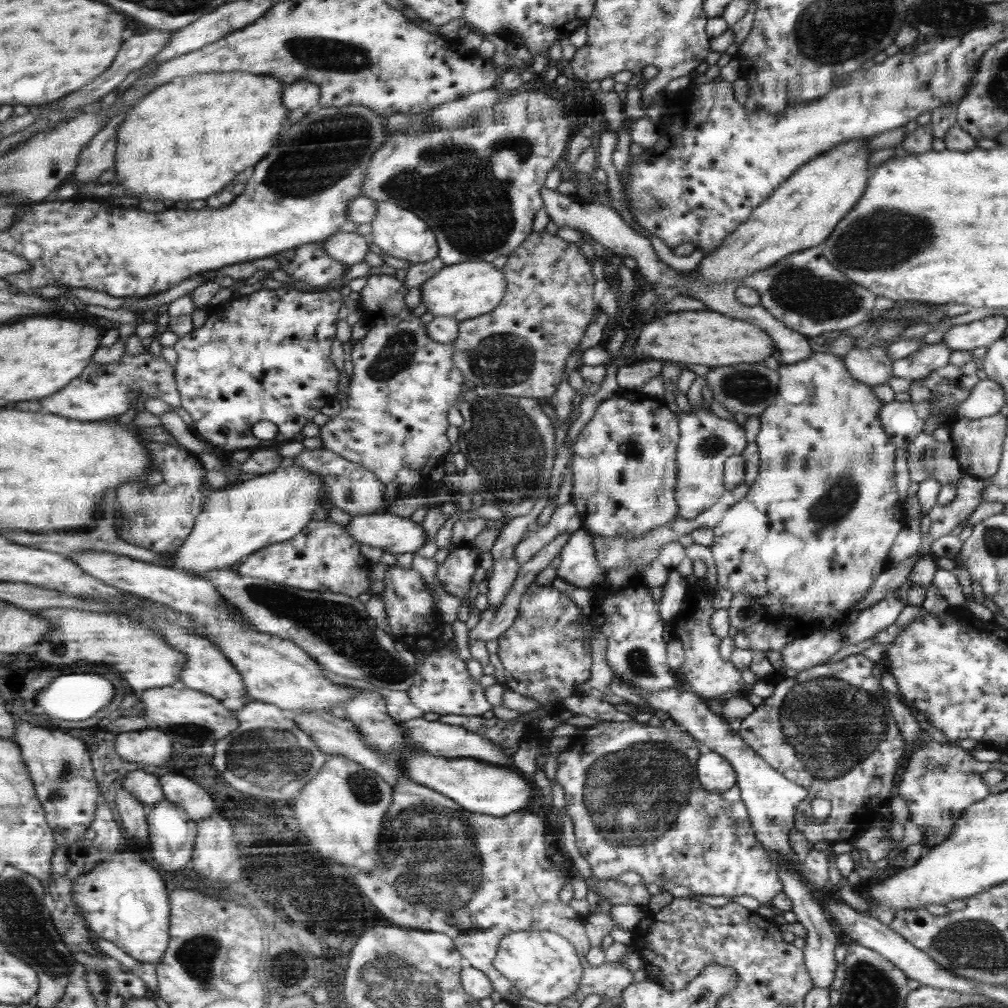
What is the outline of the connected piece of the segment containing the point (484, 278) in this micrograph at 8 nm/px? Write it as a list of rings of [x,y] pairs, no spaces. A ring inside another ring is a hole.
[[[466,261],[465,263],[444,266],[438,273],[420,285],[420,288],[422,290],[421,302],[426,304],[426,312],[431,312],[434,317],[450,316],[459,321],[465,321],[480,315],[485,315],[500,306],[500,304],[504,302],[505,294],[508,290],[508,278],[502,270],[494,268],[492,263]]]

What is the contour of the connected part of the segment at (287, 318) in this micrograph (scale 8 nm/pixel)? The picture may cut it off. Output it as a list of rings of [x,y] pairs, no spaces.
[[[263,288],[240,296],[225,312],[211,312],[201,327],[181,338],[175,347],[179,354],[177,380],[183,408],[195,422],[194,432],[216,446],[234,451],[244,448],[240,436],[252,436],[252,426],[260,420],[270,420],[278,427],[273,439],[258,440],[260,448],[272,448],[278,442],[296,438],[323,406],[336,400],[339,371],[330,360],[330,346],[336,334],[342,297],[338,288],[318,292]]]

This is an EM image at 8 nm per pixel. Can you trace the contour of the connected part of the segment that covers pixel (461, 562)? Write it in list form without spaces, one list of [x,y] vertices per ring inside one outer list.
[[[462,546],[450,552],[436,569],[436,576],[444,590],[459,597],[462,603],[466,602],[478,556],[472,546]]]

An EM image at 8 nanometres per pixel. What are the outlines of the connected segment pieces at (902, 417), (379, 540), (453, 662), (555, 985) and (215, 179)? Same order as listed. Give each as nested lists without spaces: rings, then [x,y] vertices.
[[[891,401],[881,409],[881,421],[886,427],[886,432],[889,435],[889,442],[892,445],[897,445],[897,448],[907,450],[912,440],[923,432],[924,422],[932,416],[933,402],[896,402]]]
[[[388,512],[352,515],[352,520],[342,527],[358,543],[376,546],[394,555],[414,553],[428,540],[428,533],[421,523]]]
[[[390,566],[383,581],[385,589],[380,598],[384,602],[390,636],[404,642],[414,654],[422,654],[424,658],[418,670],[411,671],[413,684],[407,690],[410,700],[424,713],[436,712],[439,715],[472,715],[477,718],[491,710],[493,706],[484,698],[484,688],[468,674],[466,662],[458,656],[454,640],[446,636],[442,617],[420,572]]]
[[[522,930],[510,933],[501,941],[493,965],[530,1000],[547,1005],[560,1003],[576,993],[584,976],[579,960],[573,944],[564,936],[550,931]]]
[[[244,71],[181,76],[160,85],[132,108],[120,128],[118,164],[114,166],[118,174],[116,182],[124,185],[128,196],[140,200],[170,198],[175,202],[207,200],[231,188],[232,180],[236,180],[240,172],[260,163],[272,150],[278,132],[288,122],[292,112],[284,103],[285,87],[278,77]]]

